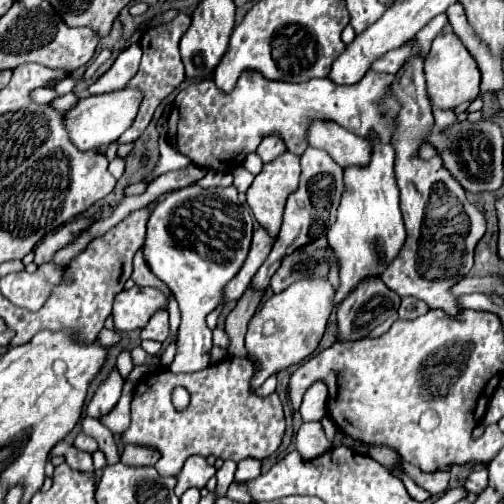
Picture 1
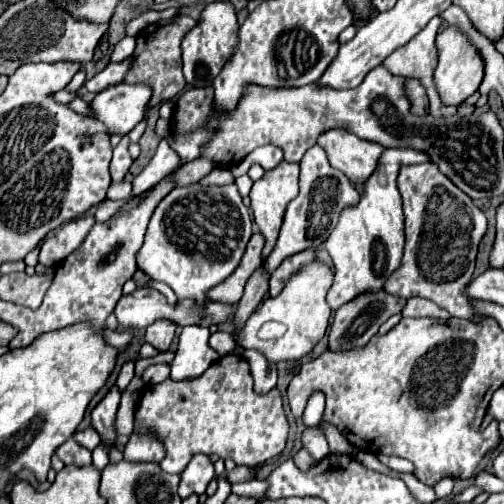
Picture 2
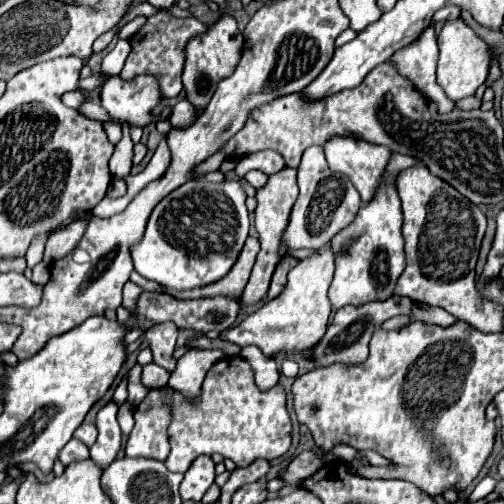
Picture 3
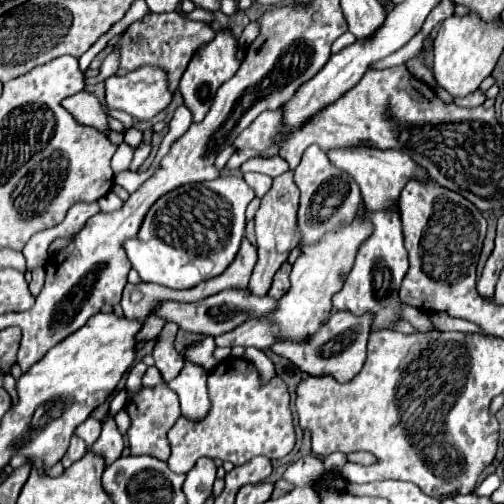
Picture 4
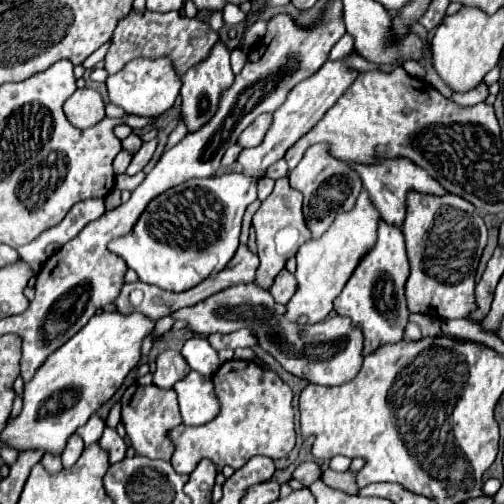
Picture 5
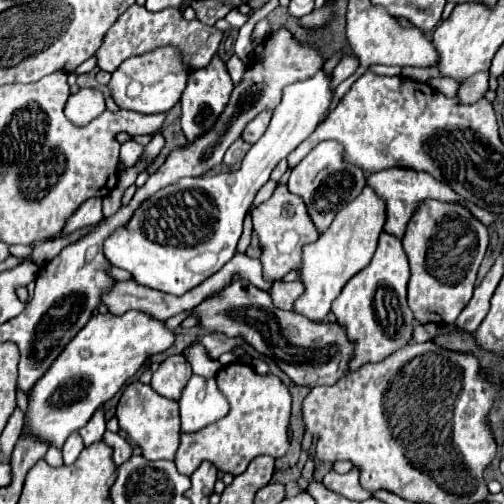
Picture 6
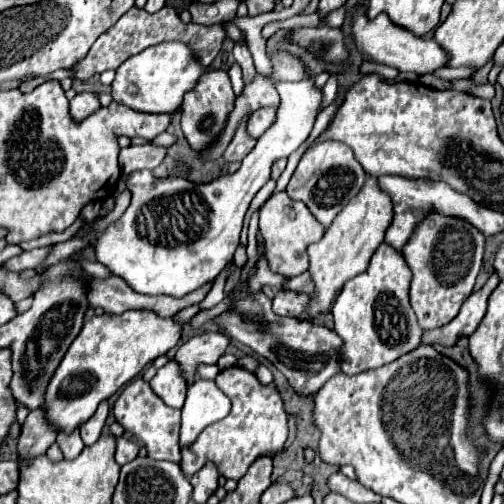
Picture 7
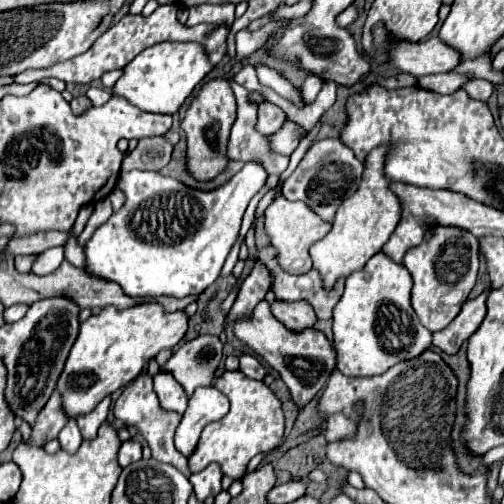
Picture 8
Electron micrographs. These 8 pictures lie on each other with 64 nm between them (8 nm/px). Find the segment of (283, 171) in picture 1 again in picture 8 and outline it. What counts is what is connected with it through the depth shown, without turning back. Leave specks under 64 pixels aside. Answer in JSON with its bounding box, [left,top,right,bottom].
[264,194,330,274]

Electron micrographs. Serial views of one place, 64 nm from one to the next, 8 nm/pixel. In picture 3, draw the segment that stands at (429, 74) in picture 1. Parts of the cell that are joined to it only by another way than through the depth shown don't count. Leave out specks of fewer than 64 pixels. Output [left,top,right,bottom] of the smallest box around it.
[436,20,492,102]

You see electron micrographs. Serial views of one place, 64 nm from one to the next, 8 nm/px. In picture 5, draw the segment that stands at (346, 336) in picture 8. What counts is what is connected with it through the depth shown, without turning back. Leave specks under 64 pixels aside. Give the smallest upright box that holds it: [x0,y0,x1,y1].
[334,220,408,352]

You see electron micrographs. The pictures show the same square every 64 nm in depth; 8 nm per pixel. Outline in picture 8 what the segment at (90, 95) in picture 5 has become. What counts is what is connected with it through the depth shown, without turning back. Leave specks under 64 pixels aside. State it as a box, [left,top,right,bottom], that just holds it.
[70,96,92,116]

